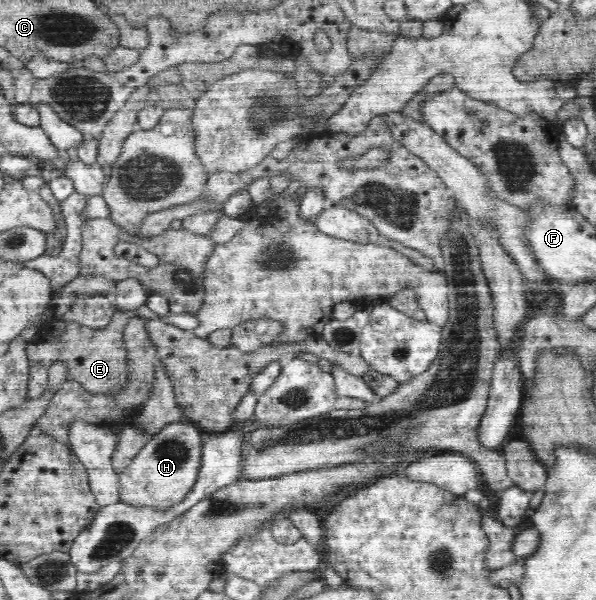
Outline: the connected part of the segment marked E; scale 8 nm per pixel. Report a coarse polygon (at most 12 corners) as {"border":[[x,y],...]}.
{"border":[[115,311],[95,330],[65,324],[59,336],[27,344],[31,367],[65,364],[73,384],[115,394],[126,381]]}

